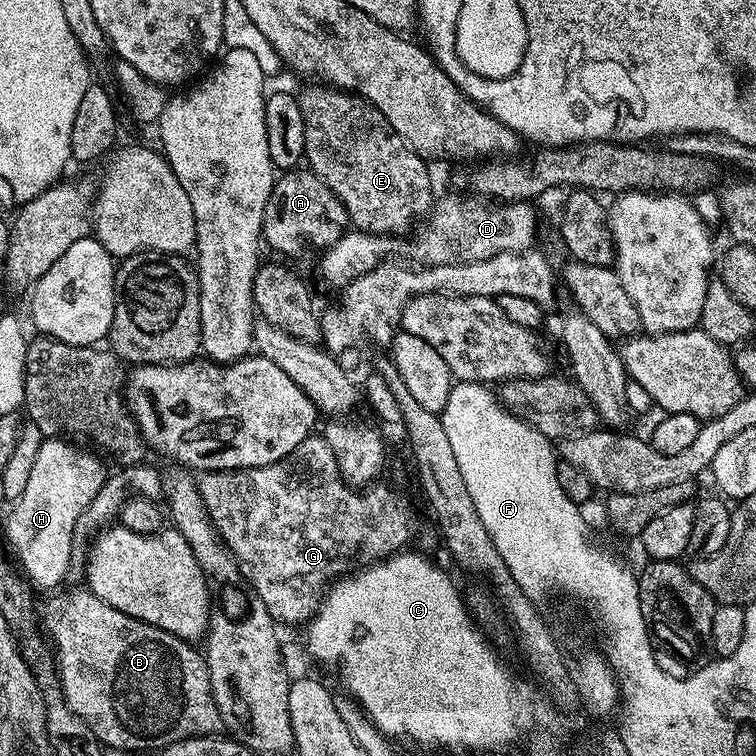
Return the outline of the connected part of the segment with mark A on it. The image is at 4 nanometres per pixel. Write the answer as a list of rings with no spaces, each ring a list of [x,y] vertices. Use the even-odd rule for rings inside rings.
[[[300,166],[277,175],[270,202],[266,202],[263,243],[284,256],[300,256],[307,248],[323,250],[334,246],[334,242],[344,236],[350,221],[343,214],[332,216],[332,204],[334,208],[334,197],[326,182],[307,167]]]

